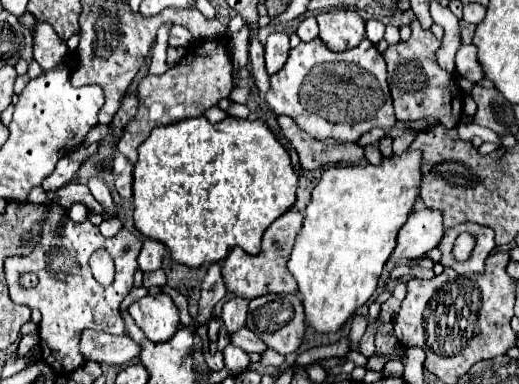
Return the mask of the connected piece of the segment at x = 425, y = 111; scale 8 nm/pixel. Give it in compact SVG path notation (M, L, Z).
M411 22L411 38L407 42L397 42L383 52L389 74L389 88L395 106L395 116L401 122L409 120L435 120L445 128L455 128L463 116L463 90L457 86L457 80L439 68L435 52L441 48L441 42L433 36L431 30L421 30L419 22Z

